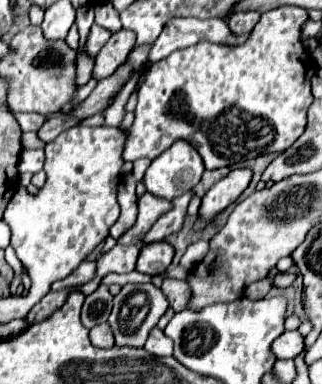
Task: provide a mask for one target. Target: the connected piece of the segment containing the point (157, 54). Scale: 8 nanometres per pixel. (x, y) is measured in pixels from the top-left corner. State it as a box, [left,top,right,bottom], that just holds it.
[150,17,249,61]

